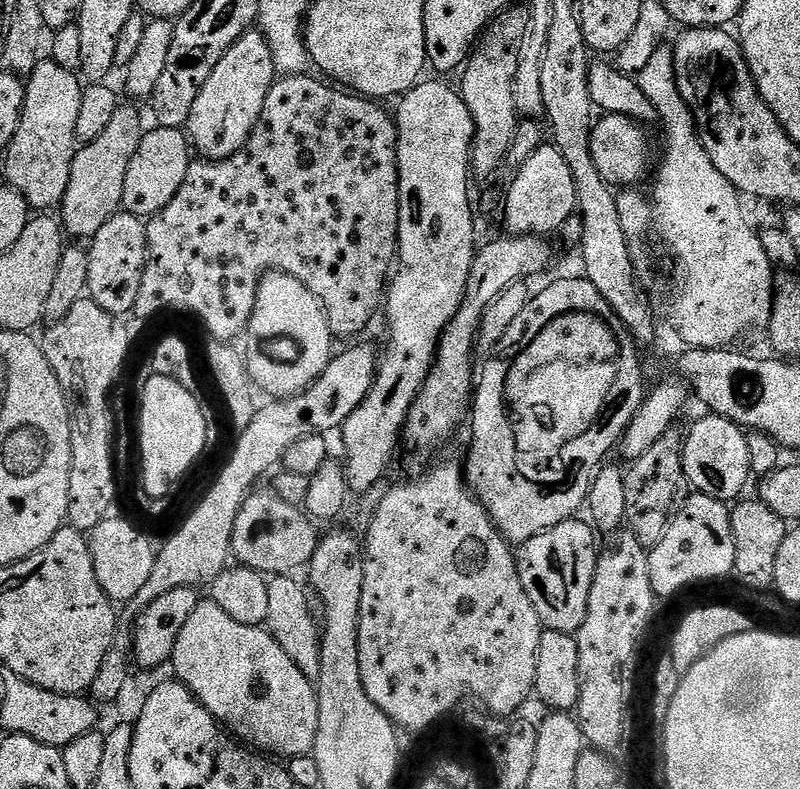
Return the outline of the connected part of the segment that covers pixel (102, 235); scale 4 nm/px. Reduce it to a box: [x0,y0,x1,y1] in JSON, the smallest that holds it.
[87,210,149,314]

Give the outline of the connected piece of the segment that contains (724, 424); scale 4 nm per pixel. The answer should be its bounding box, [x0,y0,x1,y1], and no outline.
[683,414,753,502]

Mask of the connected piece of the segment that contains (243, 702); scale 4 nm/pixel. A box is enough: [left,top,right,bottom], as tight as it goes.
[170,598,318,758]

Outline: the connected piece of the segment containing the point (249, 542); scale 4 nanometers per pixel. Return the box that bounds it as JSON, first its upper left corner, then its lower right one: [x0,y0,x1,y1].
[232,490,320,576]

